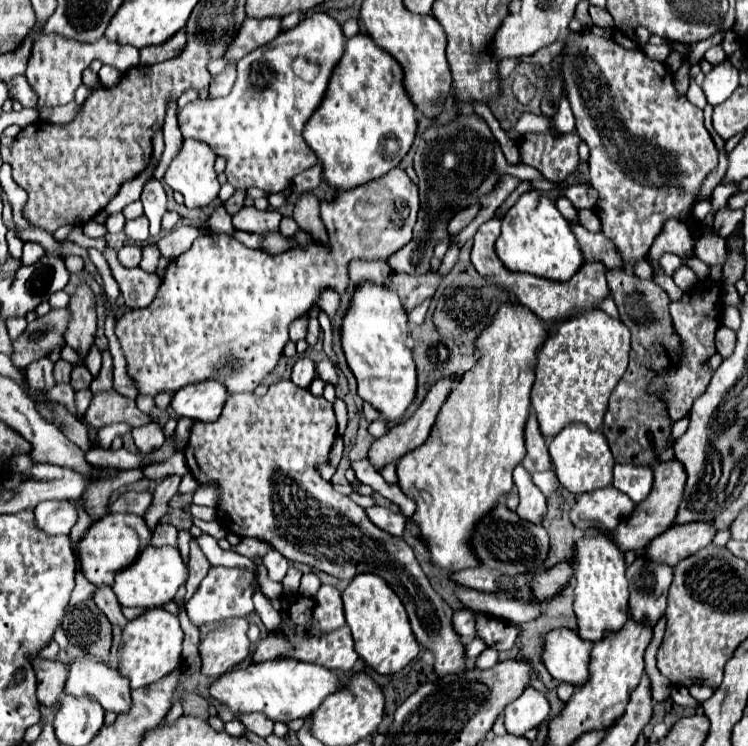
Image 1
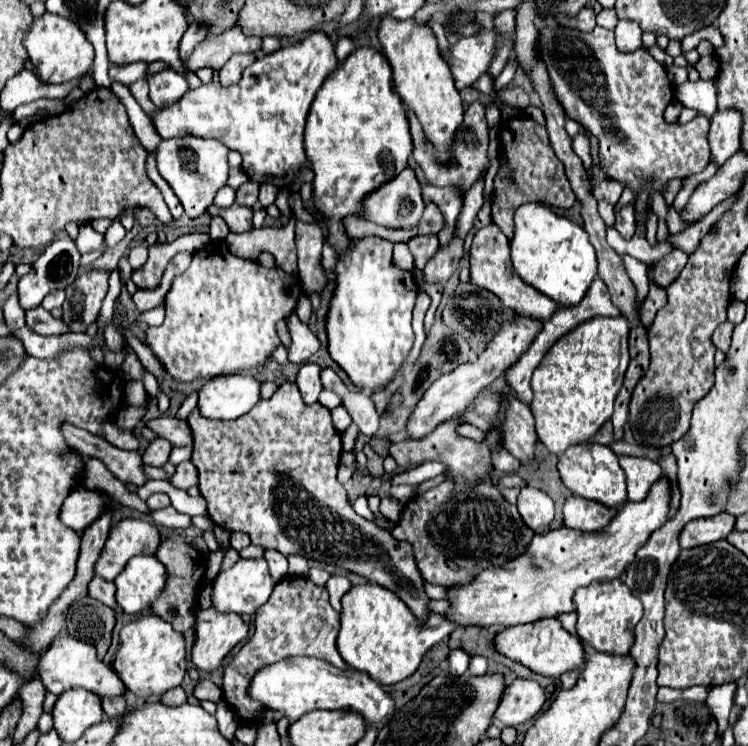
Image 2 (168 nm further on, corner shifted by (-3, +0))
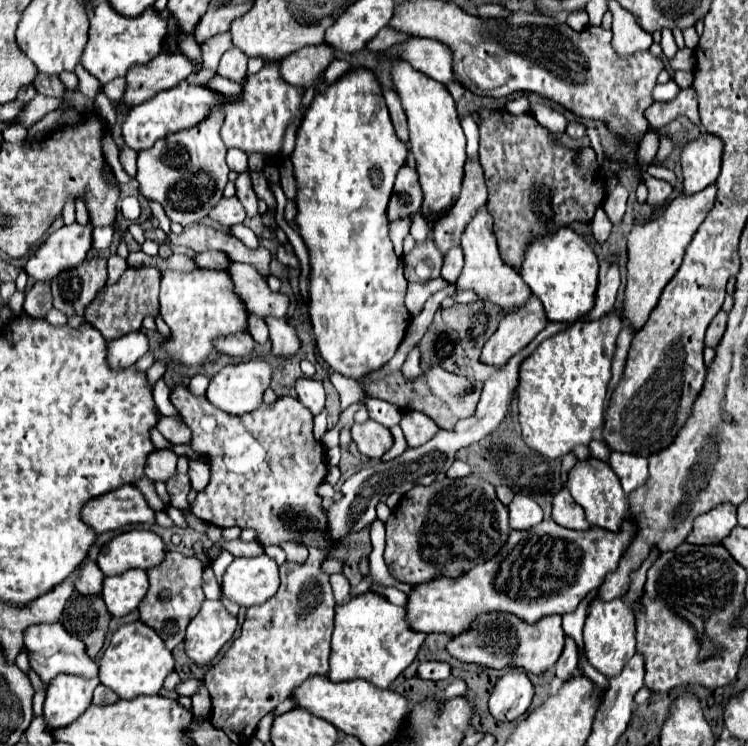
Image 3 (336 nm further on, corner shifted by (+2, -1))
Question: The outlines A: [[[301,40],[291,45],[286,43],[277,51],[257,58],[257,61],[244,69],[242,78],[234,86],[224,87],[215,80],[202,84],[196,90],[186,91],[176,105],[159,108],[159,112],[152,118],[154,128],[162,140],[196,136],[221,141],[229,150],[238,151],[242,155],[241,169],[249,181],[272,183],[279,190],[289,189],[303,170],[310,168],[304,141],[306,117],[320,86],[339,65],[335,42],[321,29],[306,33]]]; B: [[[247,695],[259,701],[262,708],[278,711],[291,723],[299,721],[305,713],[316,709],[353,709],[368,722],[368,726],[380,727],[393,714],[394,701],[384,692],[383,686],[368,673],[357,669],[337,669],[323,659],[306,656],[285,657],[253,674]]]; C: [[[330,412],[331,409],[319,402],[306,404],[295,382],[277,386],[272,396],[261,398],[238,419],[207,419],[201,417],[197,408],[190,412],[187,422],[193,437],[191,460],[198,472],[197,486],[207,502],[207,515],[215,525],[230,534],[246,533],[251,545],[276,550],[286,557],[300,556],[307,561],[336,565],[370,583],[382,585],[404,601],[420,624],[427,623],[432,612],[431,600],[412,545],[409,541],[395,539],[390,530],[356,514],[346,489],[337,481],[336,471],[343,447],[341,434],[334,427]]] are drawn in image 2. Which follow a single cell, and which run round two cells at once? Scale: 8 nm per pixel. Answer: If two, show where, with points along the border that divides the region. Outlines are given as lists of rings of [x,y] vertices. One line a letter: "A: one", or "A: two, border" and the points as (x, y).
A: one
B: one
C: one

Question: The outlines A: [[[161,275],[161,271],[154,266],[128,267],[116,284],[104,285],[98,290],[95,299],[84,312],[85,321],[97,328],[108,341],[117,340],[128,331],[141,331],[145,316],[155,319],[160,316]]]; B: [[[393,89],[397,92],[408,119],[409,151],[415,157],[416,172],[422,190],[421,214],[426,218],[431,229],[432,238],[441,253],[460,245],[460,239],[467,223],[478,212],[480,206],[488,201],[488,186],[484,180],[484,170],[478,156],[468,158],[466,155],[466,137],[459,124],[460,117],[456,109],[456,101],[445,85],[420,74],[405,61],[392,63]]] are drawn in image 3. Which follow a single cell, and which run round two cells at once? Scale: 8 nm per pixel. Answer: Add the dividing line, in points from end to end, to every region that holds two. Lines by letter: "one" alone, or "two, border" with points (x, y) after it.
A: one
B: two, border (468, 158), (463, 164), (463, 179), (459, 197), (434, 223), (431, 229)

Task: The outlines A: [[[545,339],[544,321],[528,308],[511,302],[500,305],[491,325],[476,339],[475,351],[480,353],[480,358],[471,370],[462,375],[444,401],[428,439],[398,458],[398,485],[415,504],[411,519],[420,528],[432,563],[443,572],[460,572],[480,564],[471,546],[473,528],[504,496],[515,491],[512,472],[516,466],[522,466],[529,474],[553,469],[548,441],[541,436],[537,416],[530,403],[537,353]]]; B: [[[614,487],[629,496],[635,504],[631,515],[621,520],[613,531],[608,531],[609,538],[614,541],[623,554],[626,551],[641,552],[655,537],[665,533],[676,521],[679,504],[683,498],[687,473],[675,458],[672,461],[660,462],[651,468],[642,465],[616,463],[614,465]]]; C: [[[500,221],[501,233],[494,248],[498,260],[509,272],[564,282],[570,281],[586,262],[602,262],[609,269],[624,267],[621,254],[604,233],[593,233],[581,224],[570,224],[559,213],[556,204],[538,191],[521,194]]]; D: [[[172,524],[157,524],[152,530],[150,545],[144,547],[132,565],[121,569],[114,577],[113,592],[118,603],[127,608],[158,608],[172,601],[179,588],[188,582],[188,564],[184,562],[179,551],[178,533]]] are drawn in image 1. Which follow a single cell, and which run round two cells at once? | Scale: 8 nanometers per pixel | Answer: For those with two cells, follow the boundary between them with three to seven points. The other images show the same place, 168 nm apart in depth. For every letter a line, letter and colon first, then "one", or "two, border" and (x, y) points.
A: two, border (530, 407), (523, 428), (525, 453), (519, 463), (520, 465)
B: two, border (654, 468), (650, 491), (643, 500), (636, 504)
C: two, border (570, 224), (571, 232), (575, 236), (586, 261)
D: two, border (150, 544), (158, 547), (172, 545), (176, 548)

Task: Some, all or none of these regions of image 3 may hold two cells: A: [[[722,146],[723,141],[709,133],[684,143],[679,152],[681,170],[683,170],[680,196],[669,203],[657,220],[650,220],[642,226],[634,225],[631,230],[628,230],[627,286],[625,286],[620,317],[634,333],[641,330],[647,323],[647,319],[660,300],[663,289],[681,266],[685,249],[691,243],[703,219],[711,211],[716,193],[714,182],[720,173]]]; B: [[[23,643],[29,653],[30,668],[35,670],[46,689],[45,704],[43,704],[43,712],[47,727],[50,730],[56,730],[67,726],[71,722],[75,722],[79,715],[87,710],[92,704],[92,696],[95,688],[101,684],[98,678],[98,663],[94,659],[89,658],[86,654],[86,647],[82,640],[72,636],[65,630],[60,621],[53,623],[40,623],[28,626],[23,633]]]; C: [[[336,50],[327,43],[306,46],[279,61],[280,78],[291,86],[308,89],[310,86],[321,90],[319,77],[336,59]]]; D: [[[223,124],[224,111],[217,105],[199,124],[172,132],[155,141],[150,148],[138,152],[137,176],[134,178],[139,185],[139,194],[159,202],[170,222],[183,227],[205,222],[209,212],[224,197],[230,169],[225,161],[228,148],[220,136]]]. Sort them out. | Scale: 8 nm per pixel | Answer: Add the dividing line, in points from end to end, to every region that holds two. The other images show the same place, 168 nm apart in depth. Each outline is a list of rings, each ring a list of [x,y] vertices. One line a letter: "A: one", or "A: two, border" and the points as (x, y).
A: two, border (713, 185), (708, 185), (696, 193), (681, 193)
B: two, border (96, 676), (84, 677), (73, 673), (58, 673), (45, 686)
C: one
D: one

